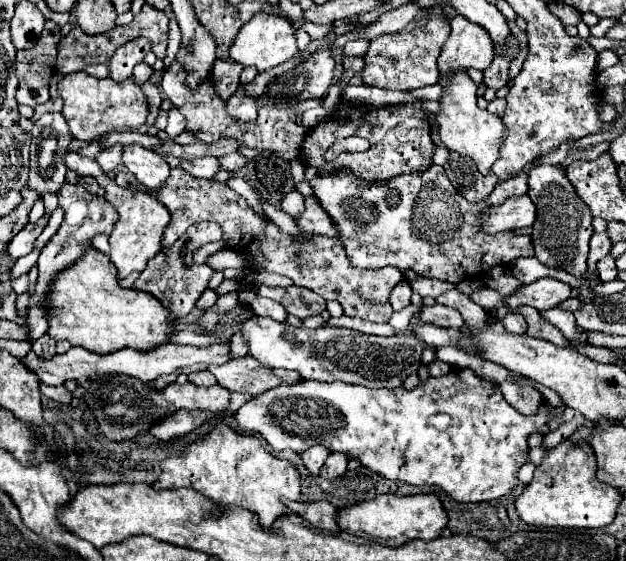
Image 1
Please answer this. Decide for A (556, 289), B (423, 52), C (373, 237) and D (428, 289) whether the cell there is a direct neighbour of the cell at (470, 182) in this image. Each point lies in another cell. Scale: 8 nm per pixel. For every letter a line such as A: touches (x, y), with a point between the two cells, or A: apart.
A: apart
B: apart
C: touches (469, 201)
D: apart

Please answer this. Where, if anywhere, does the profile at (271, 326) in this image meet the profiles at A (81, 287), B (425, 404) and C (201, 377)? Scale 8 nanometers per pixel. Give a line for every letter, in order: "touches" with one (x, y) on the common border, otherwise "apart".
A: apart
B: touches (353, 383)
C: apart

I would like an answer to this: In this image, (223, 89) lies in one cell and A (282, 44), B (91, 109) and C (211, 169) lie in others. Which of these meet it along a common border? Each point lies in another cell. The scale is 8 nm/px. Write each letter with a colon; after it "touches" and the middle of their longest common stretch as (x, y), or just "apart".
A: touches (235, 61)
B: apart
C: apart

